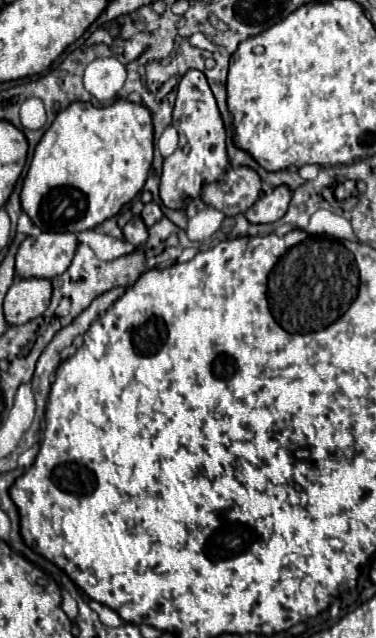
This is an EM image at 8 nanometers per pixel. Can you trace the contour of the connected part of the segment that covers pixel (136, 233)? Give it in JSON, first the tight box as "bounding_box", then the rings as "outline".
{"bounding_box":[122,216,148,246],"outline":[[[134,216],[122,230],[124,230],[124,238],[136,246],[140,246],[148,240],[148,228],[140,216]]]}

